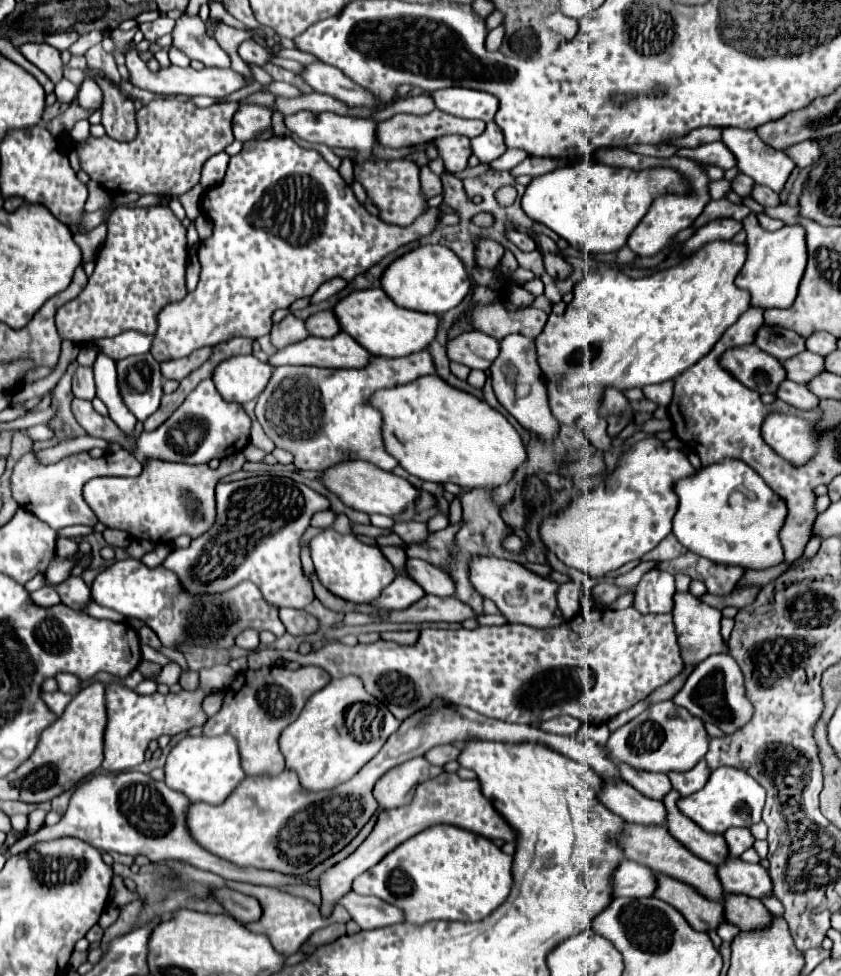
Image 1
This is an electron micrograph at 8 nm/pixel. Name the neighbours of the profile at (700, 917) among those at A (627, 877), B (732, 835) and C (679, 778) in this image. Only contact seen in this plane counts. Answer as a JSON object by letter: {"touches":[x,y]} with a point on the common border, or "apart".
{"A":{"touches":[655,884]},"B":"apart","C":"apart"}

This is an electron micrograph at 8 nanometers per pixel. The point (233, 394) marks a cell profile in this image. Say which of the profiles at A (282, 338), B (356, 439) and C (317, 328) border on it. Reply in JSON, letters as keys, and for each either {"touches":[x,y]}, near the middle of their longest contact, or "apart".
{"A":"apart","B":{"touches":[266,384]},"C":"apart"}

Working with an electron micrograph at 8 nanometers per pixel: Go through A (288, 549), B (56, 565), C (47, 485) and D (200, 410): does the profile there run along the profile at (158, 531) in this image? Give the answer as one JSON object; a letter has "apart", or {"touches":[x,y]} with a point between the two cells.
{"A":{"touches":[215,512]},"B":"apart","C":{"touches":[104,476]},"D":{"touches":[174,461]}}

